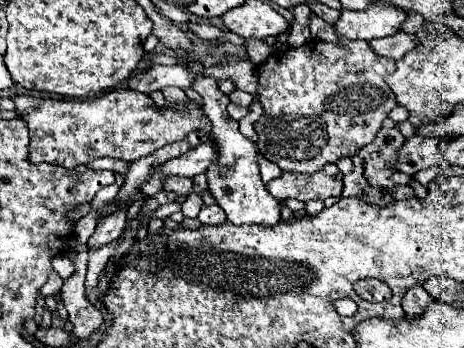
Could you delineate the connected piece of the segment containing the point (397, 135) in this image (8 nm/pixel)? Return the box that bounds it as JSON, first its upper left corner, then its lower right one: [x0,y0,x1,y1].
[343,128,405,206]

